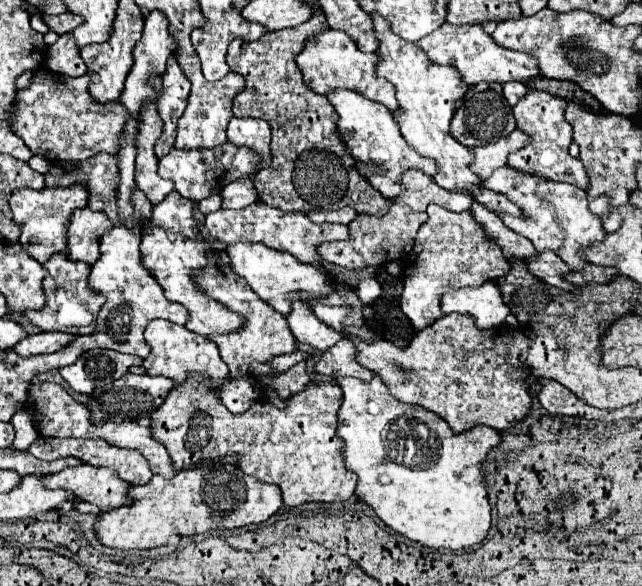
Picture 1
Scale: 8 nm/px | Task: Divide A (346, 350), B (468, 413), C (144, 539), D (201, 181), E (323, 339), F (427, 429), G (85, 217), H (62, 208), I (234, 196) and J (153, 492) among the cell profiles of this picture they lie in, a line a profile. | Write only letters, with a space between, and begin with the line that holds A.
A
B
C J
D
E
F
G
H
I

